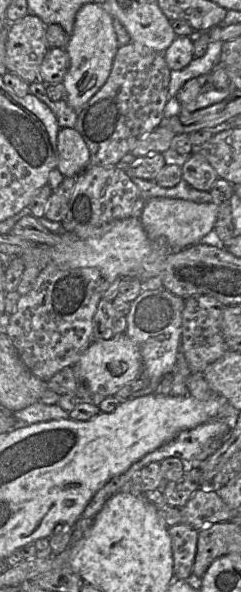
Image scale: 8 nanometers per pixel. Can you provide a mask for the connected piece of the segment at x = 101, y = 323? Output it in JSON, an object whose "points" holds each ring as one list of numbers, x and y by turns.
{"points":[[101,299,93,318,92,341,106,341,126,332,126,316,118,312,112,301]]}

